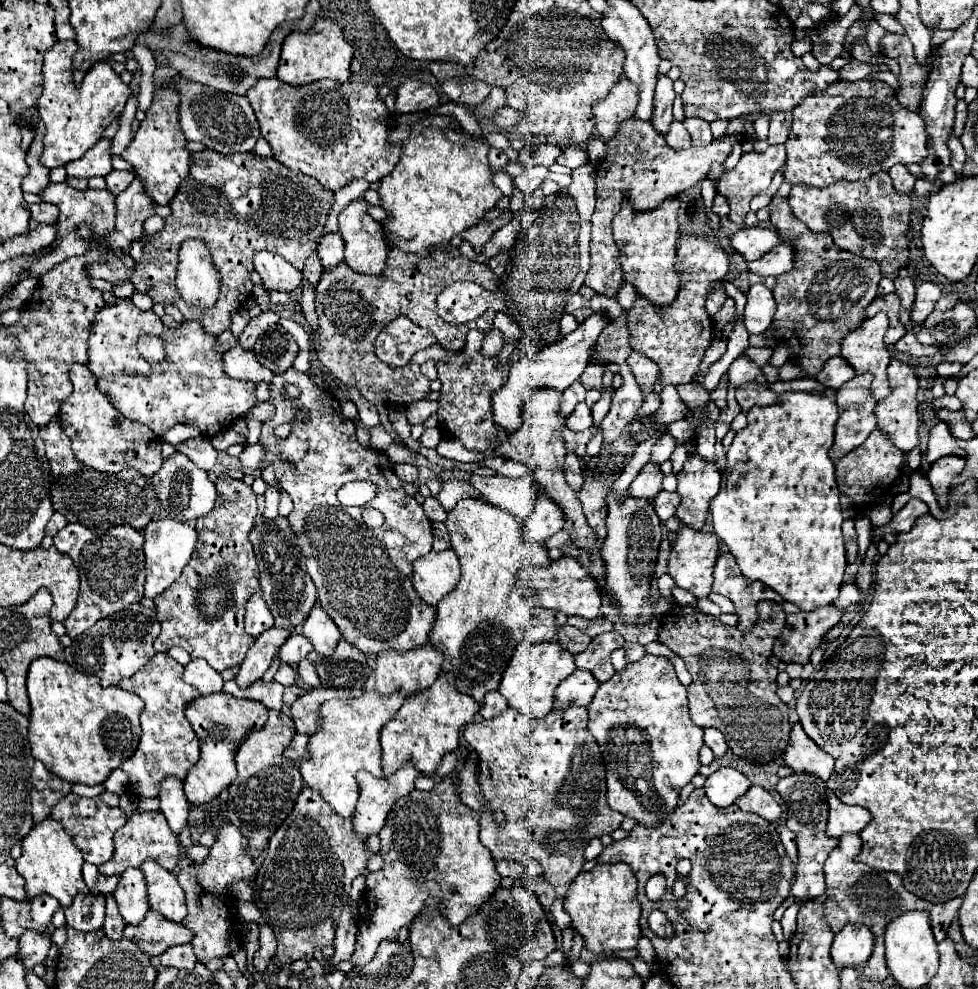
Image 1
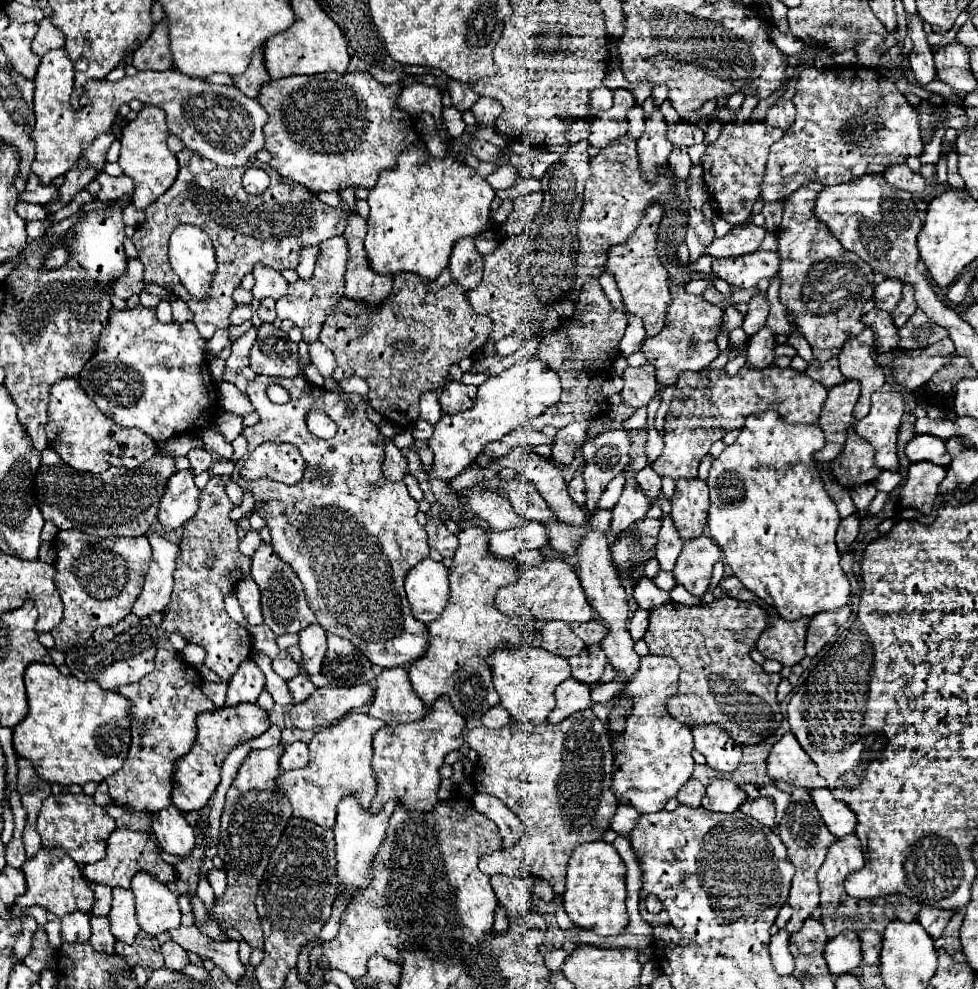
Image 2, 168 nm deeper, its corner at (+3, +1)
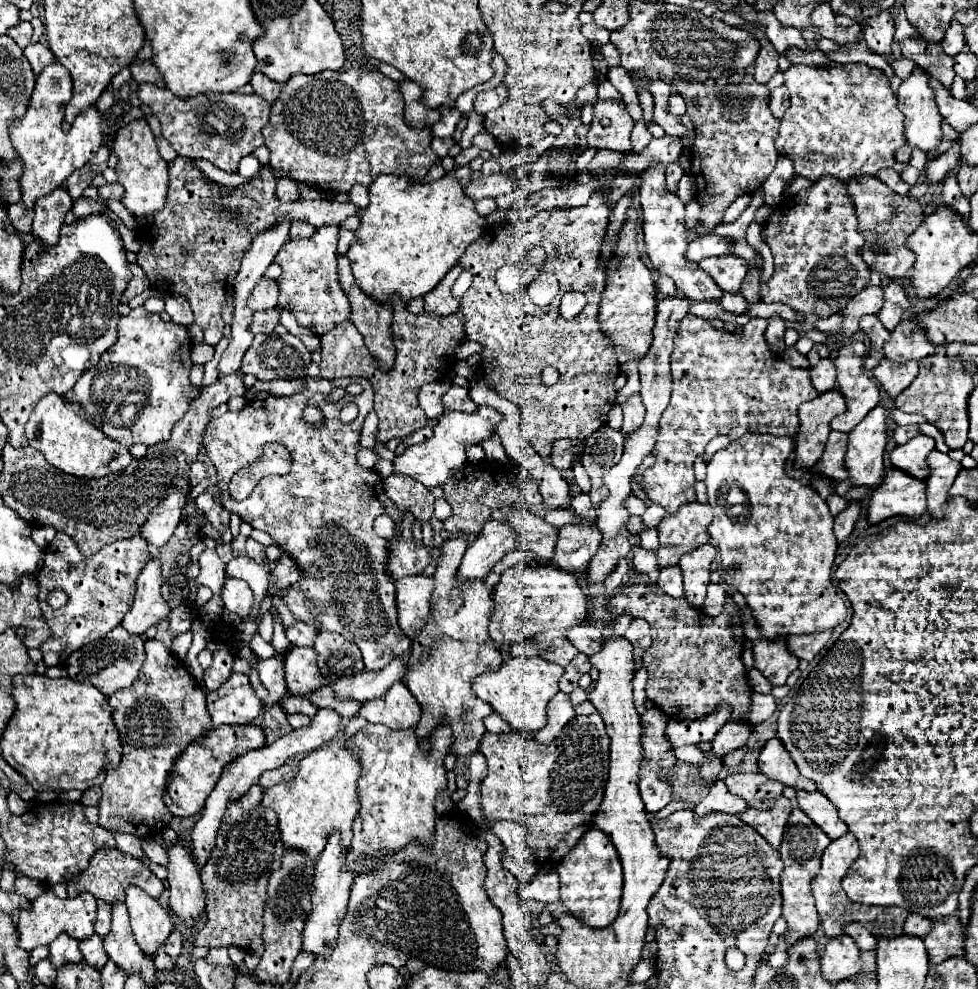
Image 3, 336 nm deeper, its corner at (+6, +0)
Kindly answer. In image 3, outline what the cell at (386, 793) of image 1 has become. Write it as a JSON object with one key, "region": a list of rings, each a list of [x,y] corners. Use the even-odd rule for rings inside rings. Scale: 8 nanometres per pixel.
{"region":[[[334,834],[328,838],[326,848],[316,862],[314,880],[312,880],[312,888],[310,888],[312,910],[310,910],[310,916],[306,918],[306,928],[302,930],[302,952],[314,954],[314,958],[330,956],[330,948],[334,948],[334,944],[338,940],[338,926],[340,926],[340,922],[346,914],[346,908],[348,908],[354,872],[344,870],[344,866],[342,866],[344,860],[346,860],[346,852],[342,852],[340,836]]]}

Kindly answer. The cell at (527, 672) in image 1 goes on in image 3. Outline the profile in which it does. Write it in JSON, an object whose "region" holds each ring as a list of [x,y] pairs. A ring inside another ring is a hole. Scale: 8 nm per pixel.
{"region":[[[512,658],[494,672],[480,674],[474,680],[474,692],[488,702],[512,728],[522,732],[538,732],[546,726],[546,704],[560,690],[558,680],[564,668],[542,658]]]}

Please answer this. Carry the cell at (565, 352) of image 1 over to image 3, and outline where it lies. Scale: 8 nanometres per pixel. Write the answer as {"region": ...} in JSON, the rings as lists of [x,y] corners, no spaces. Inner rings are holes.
{"region":[[[480,406],[478,412],[474,414],[464,414],[464,412],[452,412],[448,410],[438,426],[434,428],[434,434],[432,438],[420,442],[420,444],[414,444],[414,446],[408,446],[404,454],[396,456],[392,460],[394,464],[394,474],[400,474],[400,476],[410,476],[414,478],[416,482],[422,482],[426,488],[434,488],[434,486],[442,486],[448,478],[450,478],[450,472],[456,470],[456,468],[462,468],[464,462],[466,462],[466,444],[478,444],[480,440],[484,438],[490,438],[490,434],[494,432],[494,426],[500,422],[500,414],[488,406]]]}

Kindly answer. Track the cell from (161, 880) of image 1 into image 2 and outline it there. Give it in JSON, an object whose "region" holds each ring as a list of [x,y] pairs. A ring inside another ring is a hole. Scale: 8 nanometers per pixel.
{"region":[[[149,873],[133,875],[131,889],[137,903],[137,921],[147,935],[157,935],[179,927],[181,911],[177,895]]]}

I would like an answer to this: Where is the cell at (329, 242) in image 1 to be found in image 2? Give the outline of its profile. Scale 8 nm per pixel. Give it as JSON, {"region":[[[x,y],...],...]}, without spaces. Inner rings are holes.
{"region":[[[331,237],[321,243],[319,257],[315,265],[315,273],[308,280],[298,278],[295,283],[289,283],[287,295],[277,301],[277,317],[279,319],[291,319],[303,333],[305,343],[313,343],[321,331],[323,321],[327,315],[333,313],[333,301],[341,297],[343,293],[343,275],[345,275],[345,263],[347,263],[347,243],[345,239]]]}

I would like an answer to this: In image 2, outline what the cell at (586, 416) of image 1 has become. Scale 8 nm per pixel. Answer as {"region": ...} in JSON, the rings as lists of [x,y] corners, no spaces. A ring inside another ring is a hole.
{"region":[[[573,421],[567,427],[559,429],[553,439],[553,445],[551,445],[551,451],[553,451],[551,457],[557,463],[565,463],[565,465],[573,463],[577,451],[585,443],[587,427],[589,427],[589,421]]]}

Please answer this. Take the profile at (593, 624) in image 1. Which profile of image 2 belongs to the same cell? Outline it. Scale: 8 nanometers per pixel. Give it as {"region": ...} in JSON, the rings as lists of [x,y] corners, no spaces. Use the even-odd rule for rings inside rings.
{"region":[[[589,621],[589,623],[571,623],[569,625],[573,629],[573,633],[577,637],[581,637],[585,641],[585,645],[593,645],[605,639],[605,635],[609,633],[607,627],[599,621]]]}

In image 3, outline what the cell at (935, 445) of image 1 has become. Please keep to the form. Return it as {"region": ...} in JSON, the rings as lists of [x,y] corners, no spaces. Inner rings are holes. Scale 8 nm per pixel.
{"region":[[[916,436],[910,442],[896,446],[890,454],[890,462],[894,468],[904,470],[906,474],[918,478],[918,480],[926,480],[928,476],[928,466],[926,466],[926,456],[934,450],[934,438],[930,436]]]}

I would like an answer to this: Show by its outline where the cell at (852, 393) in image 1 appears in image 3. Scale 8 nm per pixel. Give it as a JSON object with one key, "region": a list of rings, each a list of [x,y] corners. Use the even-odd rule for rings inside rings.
{"region":[[[838,390],[824,392],[798,408],[800,432],[794,468],[812,468],[820,460],[830,434],[830,420],[842,412],[846,412],[846,400]]]}

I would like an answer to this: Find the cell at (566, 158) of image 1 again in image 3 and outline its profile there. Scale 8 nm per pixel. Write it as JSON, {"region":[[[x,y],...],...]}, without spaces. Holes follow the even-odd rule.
{"region":[[[498,172],[492,176],[480,176],[478,180],[468,182],[468,186],[464,186],[466,196],[470,196],[470,200],[478,202],[480,198],[496,198],[500,194],[510,194],[516,188],[514,182],[514,172]]]}

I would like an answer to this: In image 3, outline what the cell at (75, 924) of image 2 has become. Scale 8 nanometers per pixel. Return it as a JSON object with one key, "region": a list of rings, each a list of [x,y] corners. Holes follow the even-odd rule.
{"region":[[[60,934],[52,944],[50,944],[50,962],[58,970],[62,964],[78,964],[82,962],[82,954],[78,950],[78,940],[70,938],[68,934]]]}

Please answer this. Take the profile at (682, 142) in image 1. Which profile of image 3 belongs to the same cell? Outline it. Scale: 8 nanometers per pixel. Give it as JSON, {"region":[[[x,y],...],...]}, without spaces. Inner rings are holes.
{"region":[[[678,162],[668,164],[668,168],[666,168],[666,188],[668,188],[668,192],[676,194],[676,190],[678,190],[678,182],[680,182],[682,174],[684,174],[684,172],[682,172],[682,168],[680,168]]]}

